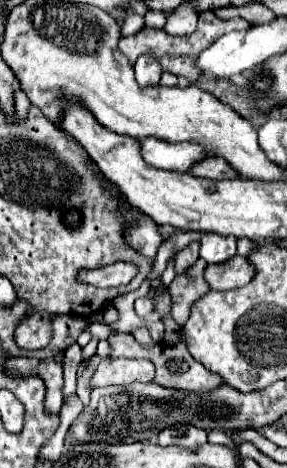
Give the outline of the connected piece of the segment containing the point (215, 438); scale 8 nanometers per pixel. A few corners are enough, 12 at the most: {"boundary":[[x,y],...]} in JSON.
{"boundary":[[212,430],[208,432],[208,443],[224,444],[234,448],[237,446],[224,431]]}

